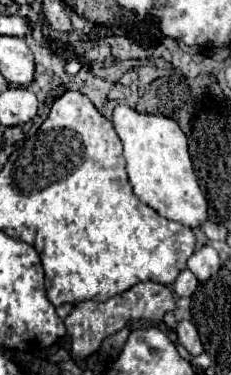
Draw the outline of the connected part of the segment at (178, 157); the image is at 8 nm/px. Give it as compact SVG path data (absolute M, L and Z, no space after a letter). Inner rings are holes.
M117 104L113 108L111 122L123 142L127 174L135 196L169 220L177 220L189 228L203 226L207 222L207 200L191 164L187 136L179 124L165 116L139 114L127 104Z

